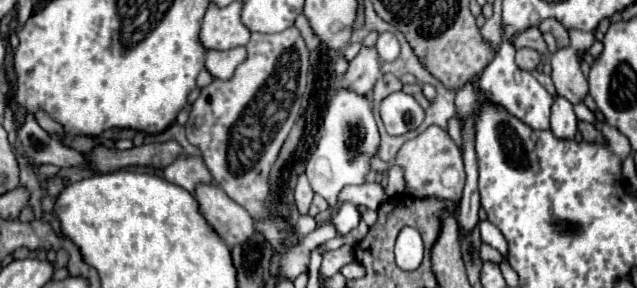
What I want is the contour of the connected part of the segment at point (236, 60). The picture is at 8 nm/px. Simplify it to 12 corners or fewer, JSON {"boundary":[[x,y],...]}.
{"boundary":[[246,48],[206,50],[206,70],[228,80]]}

